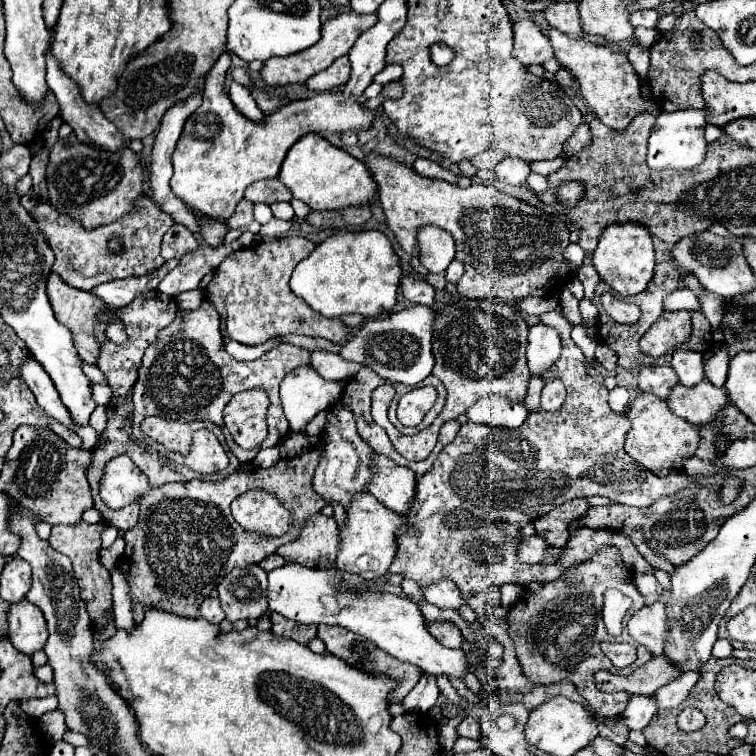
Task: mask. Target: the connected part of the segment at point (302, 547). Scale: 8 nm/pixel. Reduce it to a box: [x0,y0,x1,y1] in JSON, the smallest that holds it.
[280,514,338,568]

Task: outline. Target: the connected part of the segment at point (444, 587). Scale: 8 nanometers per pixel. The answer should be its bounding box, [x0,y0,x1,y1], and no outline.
[424,580,464,610]

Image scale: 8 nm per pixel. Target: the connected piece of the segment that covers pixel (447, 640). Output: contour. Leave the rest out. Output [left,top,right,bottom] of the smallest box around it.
[428,622,464,648]

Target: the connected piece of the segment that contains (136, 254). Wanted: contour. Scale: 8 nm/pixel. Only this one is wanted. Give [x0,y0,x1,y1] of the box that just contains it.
[30,196,174,292]

